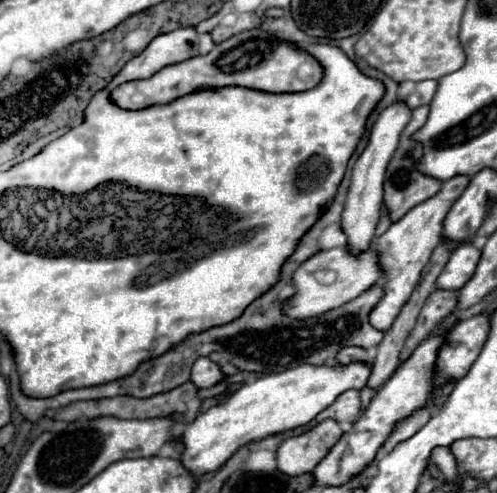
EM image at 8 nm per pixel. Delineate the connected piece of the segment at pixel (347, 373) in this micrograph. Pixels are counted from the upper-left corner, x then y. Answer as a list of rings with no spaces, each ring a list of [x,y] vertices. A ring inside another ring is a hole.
[[[353,361],[349,365],[299,365],[287,369],[283,373],[263,375],[255,381],[245,383],[241,389],[231,393],[227,403],[219,403],[205,413],[199,413],[193,423],[183,427],[181,439],[185,443],[185,451],[181,455],[181,463],[193,475],[217,471],[239,447],[261,441],[265,437],[293,431],[311,423],[323,409],[335,403],[335,399],[347,389],[363,389],[373,363],[369,361]]]

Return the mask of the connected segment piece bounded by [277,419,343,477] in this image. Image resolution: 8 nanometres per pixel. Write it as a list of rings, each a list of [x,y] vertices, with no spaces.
[[[325,419],[303,435],[285,439],[277,449],[277,469],[289,477],[311,473],[343,435],[333,419]]]

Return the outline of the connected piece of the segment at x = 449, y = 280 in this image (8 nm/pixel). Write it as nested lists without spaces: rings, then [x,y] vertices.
[[[463,243],[453,251],[451,259],[447,261],[443,273],[437,279],[437,287],[459,291],[473,277],[479,259],[481,249],[477,249],[473,243]]]

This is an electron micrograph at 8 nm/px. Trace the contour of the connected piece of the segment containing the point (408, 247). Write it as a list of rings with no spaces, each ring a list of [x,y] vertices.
[[[457,175],[449,181],[445,181],[437,195],[429,197],[429,201],[423,201],[421,205],[415,205],[409,213],[405,213],[399,221],[395,221],[381,237],[377,237],[375,249],[379,251],[379,261],[385,271],[385,281],[383,281],[385,297],[379,301],[377,309],[373,309],[373,313],[371,313],[371,325],[375,329],[387,331],[391,327],[391,323],[395,321],[397,313],[401,311],[401,307],[409,299],[411,291],[415,289],[415,285],[421,277],[421,269],[425,267],[425,263],[431,257],[431,251],[443,239],[445,215],[449,213],[449,209],[453,207],[453,203],[459,199],[459,195],[465,191],[467,185],[469,185],[467,175]]]

